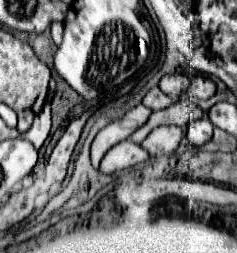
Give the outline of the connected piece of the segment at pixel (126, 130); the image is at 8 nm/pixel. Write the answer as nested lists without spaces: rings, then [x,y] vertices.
[[[137,104],[135,108],[131,108],[121,120],[115,120],[111,124],[107,124],[93,140],[91,144],[91,162],[95,168],[99,168],[101,158],[105,156],[105,152],[109,148],[113,148],[115,144],[119,144],[121,140],[127,140],[141,124],[145,124],[145,120],[151,116],[151,110],[145,108],[143,104]]]

